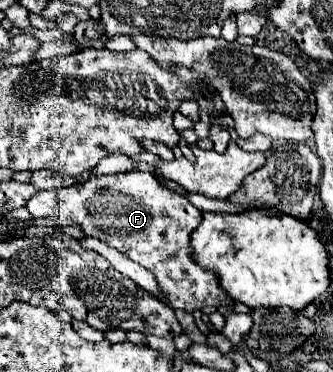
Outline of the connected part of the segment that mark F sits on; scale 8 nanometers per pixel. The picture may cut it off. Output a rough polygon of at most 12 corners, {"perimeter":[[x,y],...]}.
{"perimeter":[[151,173],[39,191],[149,269],[173,309],[235,305],[191,255],[203,213]]}

